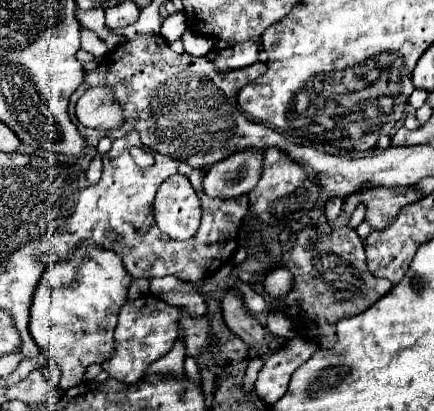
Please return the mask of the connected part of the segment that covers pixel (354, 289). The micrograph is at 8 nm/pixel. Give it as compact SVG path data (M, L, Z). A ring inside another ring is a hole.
M313 225L303 227L295 233L291 249L281 255L279 265L291 271L293 287L285 297L271 299L269 309L289 317L297 337L313 341L319 349L335 345L335 323L339 319L367 311L393 287L391 281L377 279L367 271L361 237L349 225L335 227L331 233L321 233ZM313 235L317 235L315 243L311 243Z

